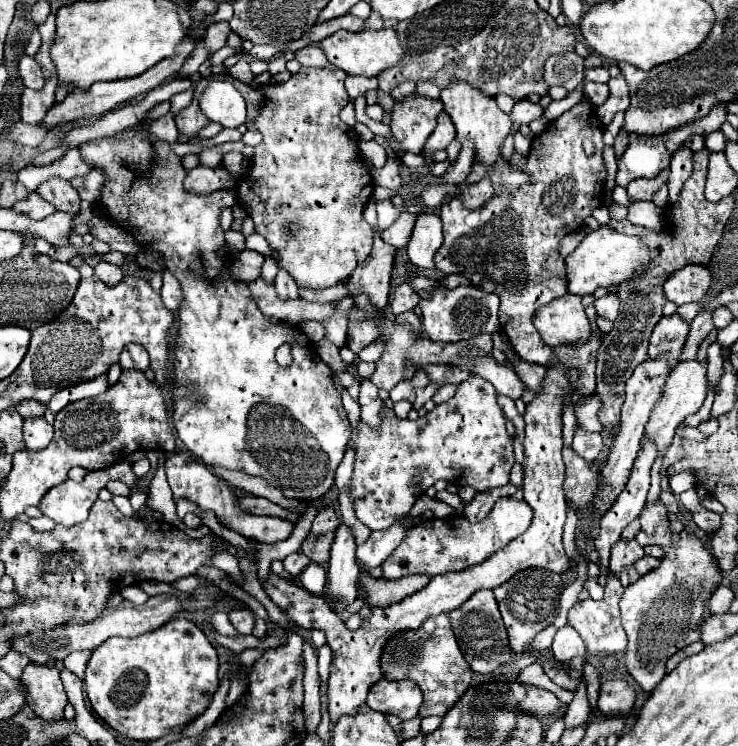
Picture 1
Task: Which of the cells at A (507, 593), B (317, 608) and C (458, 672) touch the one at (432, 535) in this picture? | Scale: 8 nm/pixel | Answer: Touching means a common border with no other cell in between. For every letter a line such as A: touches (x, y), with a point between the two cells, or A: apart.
A: apart
B: touches (497, 550)
C: apart

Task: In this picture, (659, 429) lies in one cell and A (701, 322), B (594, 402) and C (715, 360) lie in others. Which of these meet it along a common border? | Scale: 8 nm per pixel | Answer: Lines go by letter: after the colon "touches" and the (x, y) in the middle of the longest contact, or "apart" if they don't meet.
A: touches (687, 360)
B: apart
C: touches (705, 374)

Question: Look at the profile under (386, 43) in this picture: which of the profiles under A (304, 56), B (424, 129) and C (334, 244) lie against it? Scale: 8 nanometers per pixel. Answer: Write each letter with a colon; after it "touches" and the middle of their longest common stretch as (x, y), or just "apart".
A: touches (323, 53)
B: apart
C: touches (339, 69)

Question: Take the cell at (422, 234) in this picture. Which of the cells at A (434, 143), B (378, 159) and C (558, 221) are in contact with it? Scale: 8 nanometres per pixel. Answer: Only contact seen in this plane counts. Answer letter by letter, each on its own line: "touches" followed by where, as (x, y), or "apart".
A: apart
B: apart
C: touches (443, 237)

